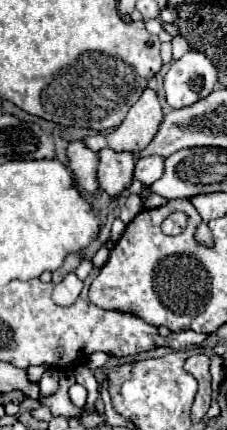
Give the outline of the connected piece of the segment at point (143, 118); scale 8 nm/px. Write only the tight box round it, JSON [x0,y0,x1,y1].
[85,89,163,153]

